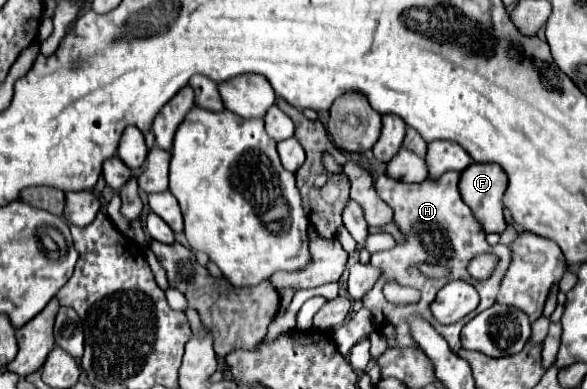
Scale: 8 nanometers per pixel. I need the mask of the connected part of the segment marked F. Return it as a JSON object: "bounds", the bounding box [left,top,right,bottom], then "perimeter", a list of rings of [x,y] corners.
{"bounds":[460,163,506,233],"perimeter":[[[470,163],[460,173],[460,195],[474,211],[474,217],[480,221],[486,233],[502,233],[506,229],[502,215],[502,195],[506,185],[506,173],[496,163]]]}

